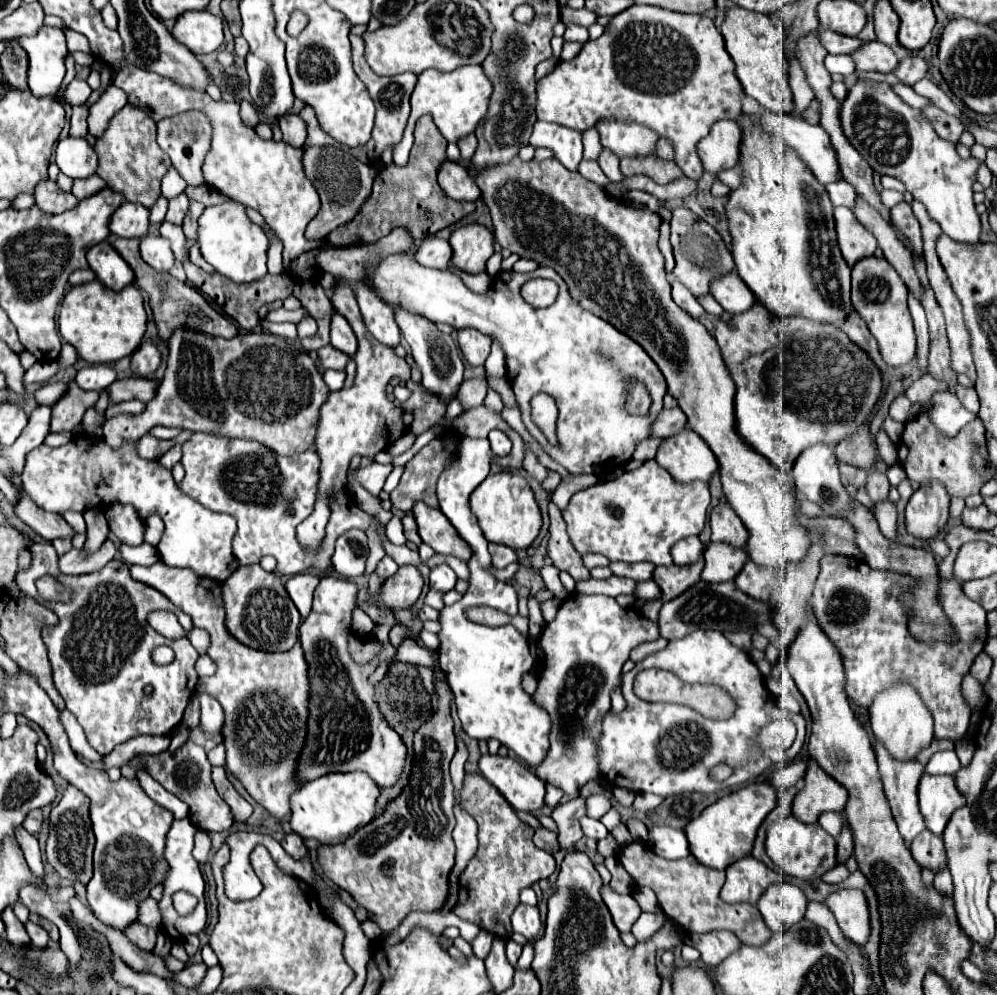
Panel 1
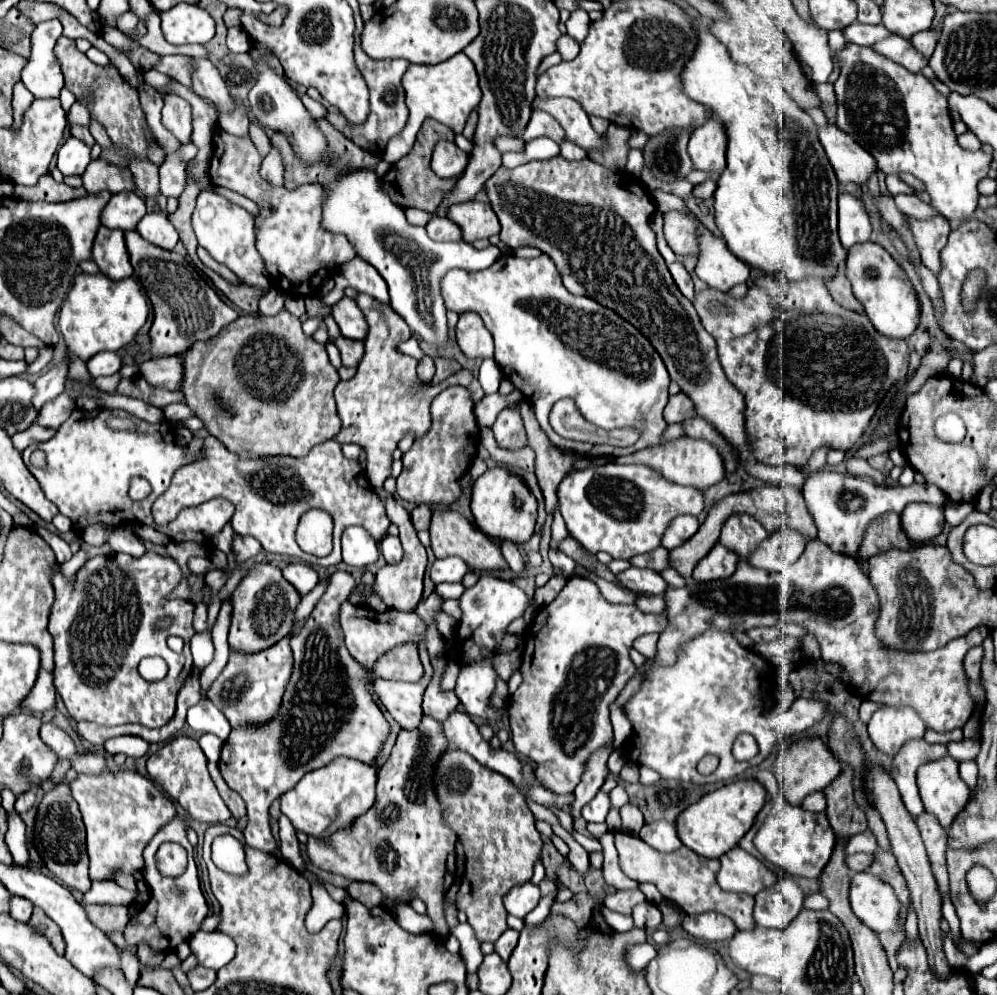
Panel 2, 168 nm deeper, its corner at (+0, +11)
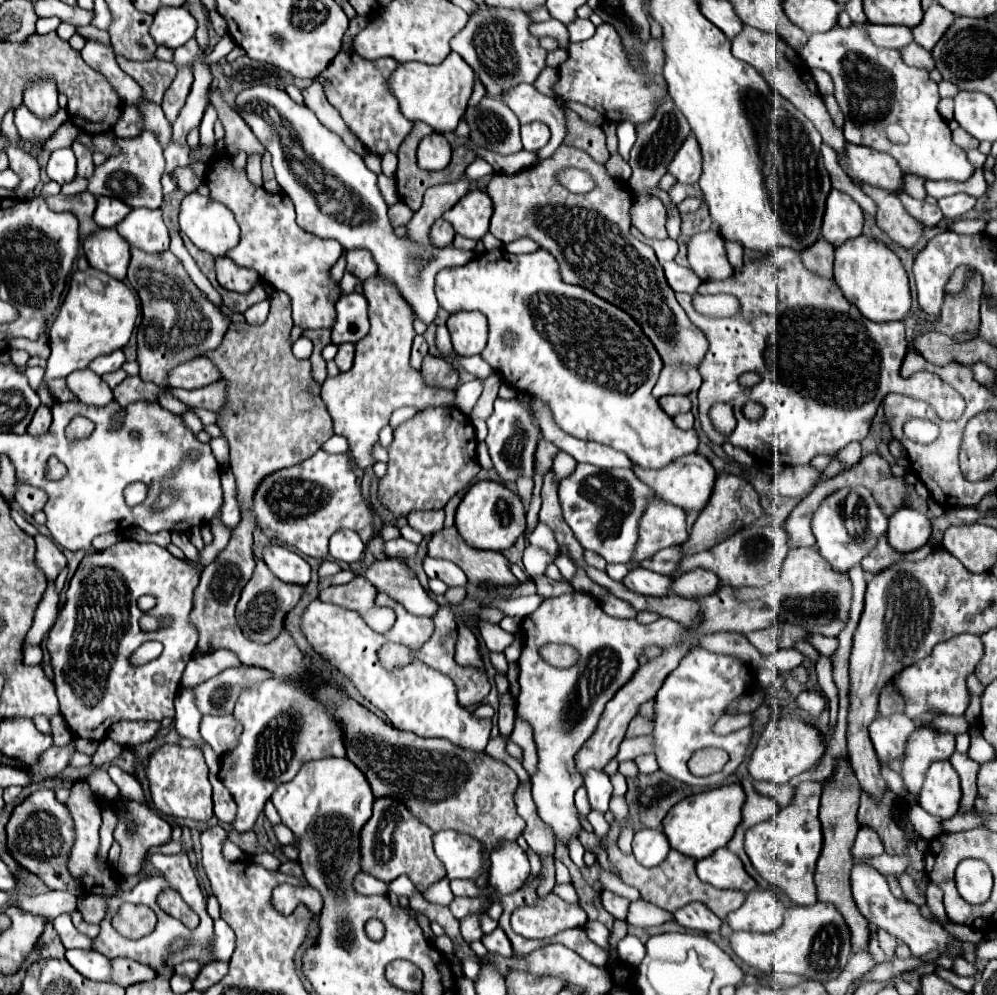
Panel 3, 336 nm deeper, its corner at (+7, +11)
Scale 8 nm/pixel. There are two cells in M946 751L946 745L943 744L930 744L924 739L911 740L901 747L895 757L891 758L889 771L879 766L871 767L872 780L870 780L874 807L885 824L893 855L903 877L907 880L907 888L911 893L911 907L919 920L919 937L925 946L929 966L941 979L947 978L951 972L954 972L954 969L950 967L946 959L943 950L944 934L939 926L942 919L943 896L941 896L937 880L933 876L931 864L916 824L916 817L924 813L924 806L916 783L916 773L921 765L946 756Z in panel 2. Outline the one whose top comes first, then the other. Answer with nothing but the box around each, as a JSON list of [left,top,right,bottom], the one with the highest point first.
[[888,739,946,817],[870,766,954,979]]

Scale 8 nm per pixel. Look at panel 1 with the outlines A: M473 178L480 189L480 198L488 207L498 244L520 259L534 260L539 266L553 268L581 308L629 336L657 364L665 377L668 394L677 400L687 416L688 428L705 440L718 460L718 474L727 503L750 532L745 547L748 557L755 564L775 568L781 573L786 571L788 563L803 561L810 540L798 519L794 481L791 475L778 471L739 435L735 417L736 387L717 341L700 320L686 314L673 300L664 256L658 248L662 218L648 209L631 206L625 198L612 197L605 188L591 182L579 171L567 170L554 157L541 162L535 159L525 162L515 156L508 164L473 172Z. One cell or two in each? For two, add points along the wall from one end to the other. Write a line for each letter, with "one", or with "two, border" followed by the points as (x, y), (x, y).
A: one

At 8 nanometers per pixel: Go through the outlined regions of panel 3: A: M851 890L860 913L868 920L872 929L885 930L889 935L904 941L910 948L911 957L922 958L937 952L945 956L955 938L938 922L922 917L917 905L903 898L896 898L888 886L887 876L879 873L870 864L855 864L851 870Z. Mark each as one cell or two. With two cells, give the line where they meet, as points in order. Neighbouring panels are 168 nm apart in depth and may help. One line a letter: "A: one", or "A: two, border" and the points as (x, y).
A: one

